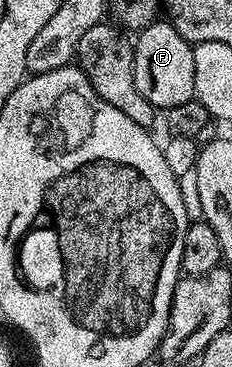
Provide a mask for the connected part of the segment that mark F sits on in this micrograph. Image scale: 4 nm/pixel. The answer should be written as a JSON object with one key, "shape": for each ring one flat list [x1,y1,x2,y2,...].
{"shape":[[156,20,149,23,138,31,133,45,135,47,133,76,137,84,137,92,141,92,141,96,145,96,145,100,149,100,149,104,153,104,156,111,168,112,175,105,185,104,194,99,195,46,187,42,185,36,181,36,181,32,177,32,177,28,171,26,170,21]]}

